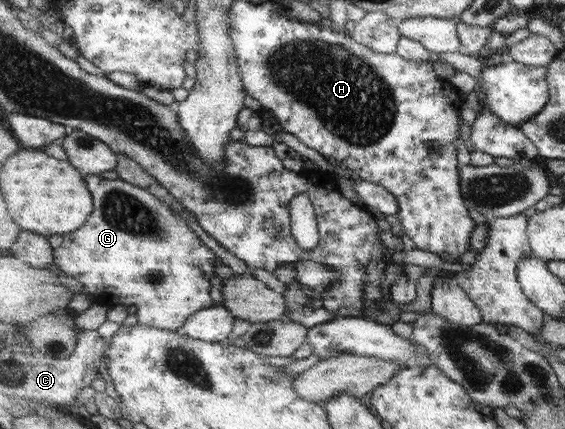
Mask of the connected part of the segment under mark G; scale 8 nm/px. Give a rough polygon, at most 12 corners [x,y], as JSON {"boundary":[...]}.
{"boundary":[[85,175],[54,249],[97,304],[176,331],[221,262],[146,188]]}

